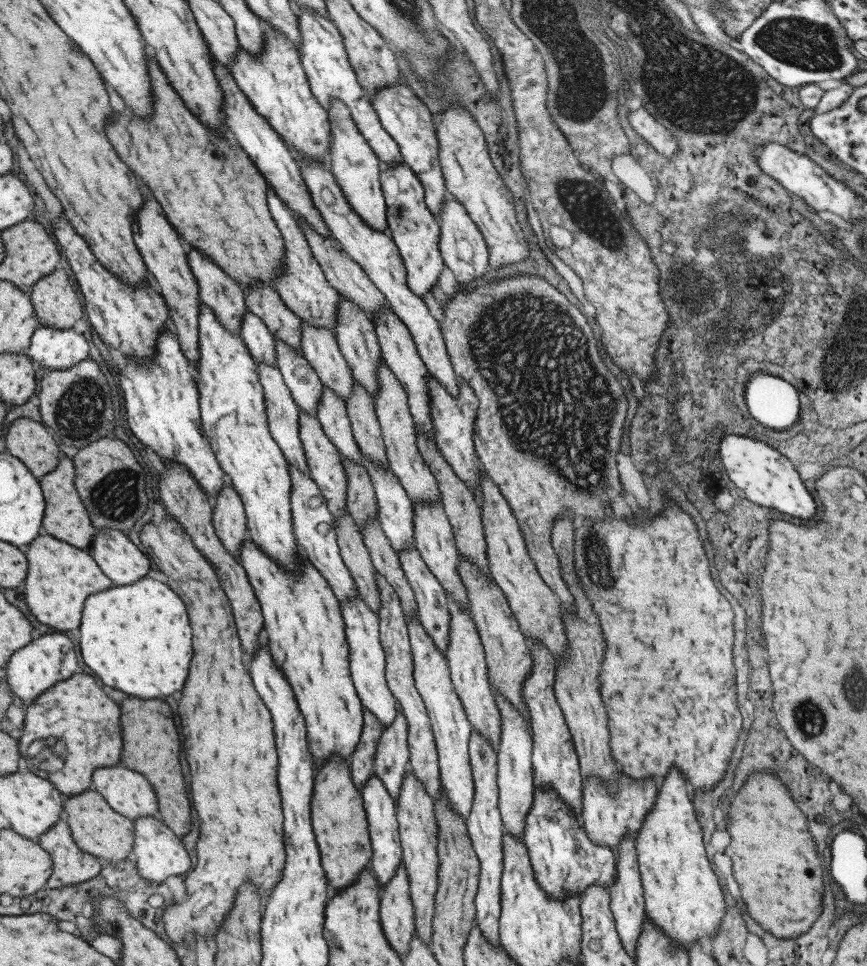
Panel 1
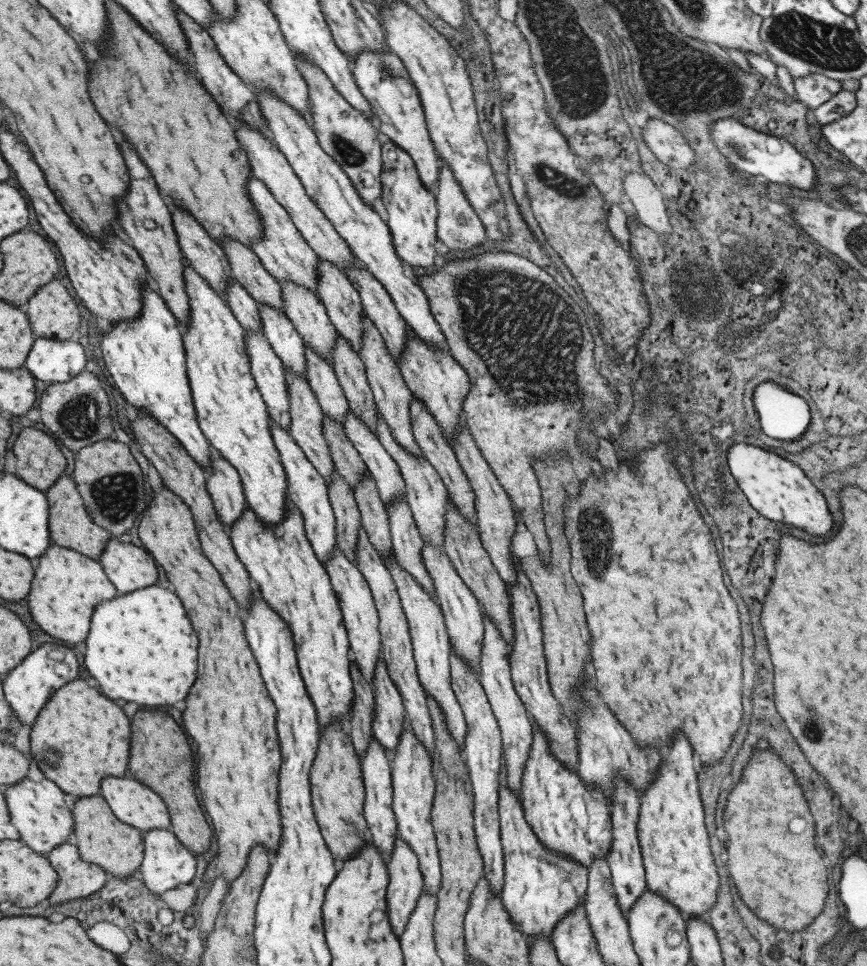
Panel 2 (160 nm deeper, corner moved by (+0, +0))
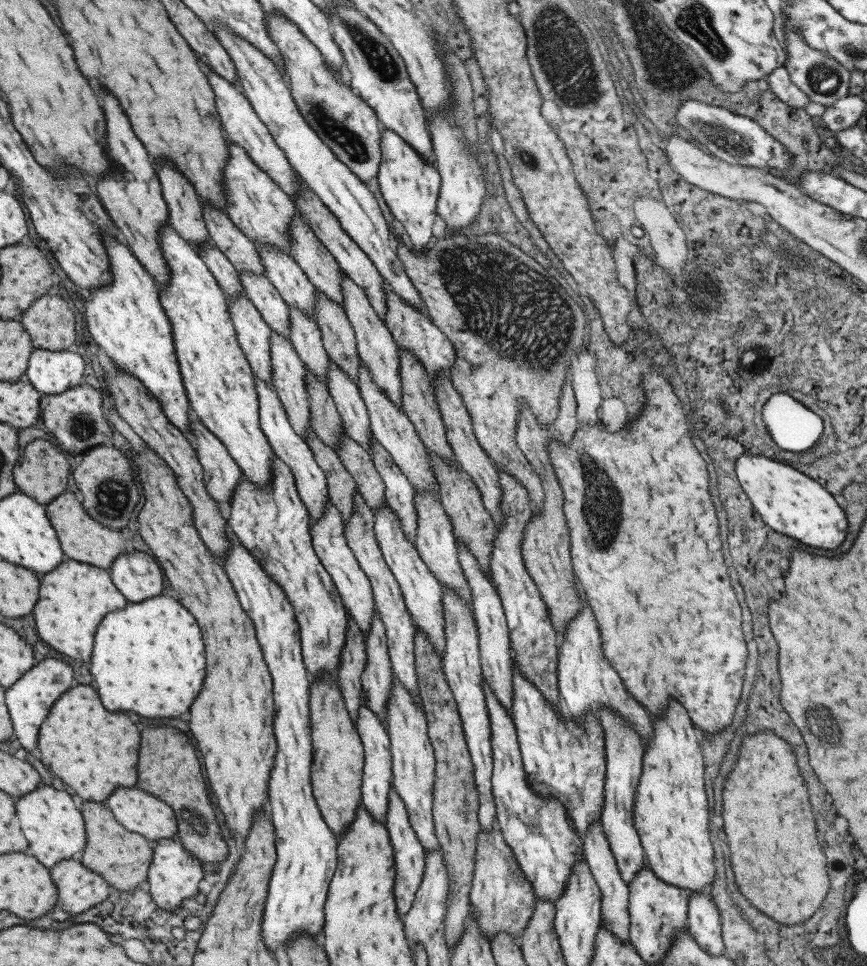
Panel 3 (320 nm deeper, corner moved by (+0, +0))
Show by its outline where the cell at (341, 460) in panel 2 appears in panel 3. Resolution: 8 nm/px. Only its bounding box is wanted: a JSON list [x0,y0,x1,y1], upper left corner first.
[305,370,343,452]

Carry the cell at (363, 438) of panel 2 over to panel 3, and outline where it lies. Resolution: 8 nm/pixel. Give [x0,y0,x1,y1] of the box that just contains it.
[326,360,371,454]

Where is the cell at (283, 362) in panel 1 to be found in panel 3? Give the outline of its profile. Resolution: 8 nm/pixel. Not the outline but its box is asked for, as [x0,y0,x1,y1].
[238,271,289,337]

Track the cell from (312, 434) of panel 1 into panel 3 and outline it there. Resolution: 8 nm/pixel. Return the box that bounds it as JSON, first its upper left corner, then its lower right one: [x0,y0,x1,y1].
[269,332,309,440]

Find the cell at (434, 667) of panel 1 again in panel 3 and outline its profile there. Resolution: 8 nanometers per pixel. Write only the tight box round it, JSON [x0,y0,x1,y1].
[372,503,445,660]

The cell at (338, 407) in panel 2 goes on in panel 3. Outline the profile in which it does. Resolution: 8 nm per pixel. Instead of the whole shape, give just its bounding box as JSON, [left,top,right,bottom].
[289,308,328,384]

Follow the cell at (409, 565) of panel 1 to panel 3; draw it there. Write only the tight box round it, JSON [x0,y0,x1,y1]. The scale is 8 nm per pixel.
[370,434,416,544]

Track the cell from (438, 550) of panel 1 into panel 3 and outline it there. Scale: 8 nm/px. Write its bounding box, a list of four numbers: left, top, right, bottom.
[357,363,438,493]

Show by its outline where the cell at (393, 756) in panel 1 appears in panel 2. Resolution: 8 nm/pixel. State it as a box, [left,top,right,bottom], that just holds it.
[371,657,406,756]

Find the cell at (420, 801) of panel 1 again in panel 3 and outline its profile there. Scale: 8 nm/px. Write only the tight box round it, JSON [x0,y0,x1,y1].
[384,676,438,852]

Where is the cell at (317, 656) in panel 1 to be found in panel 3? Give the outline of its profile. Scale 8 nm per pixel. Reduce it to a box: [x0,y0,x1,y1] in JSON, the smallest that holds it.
[226,453,347,679]

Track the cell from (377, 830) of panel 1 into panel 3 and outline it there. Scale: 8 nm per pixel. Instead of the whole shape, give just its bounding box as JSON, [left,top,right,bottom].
[354,696,392,824]

